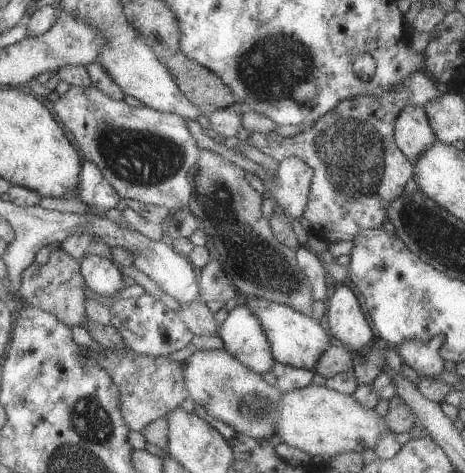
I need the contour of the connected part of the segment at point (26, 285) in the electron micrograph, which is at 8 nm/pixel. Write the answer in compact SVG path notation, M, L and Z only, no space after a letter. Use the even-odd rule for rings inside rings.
M57 246L51 253L50 259L43 265L33 263L22 276L20 296L25 298L29 305L56 314L61 322L69 326L81 325L86 329L85 315L85 286L86 278L82 273L82 264L63 247Z

